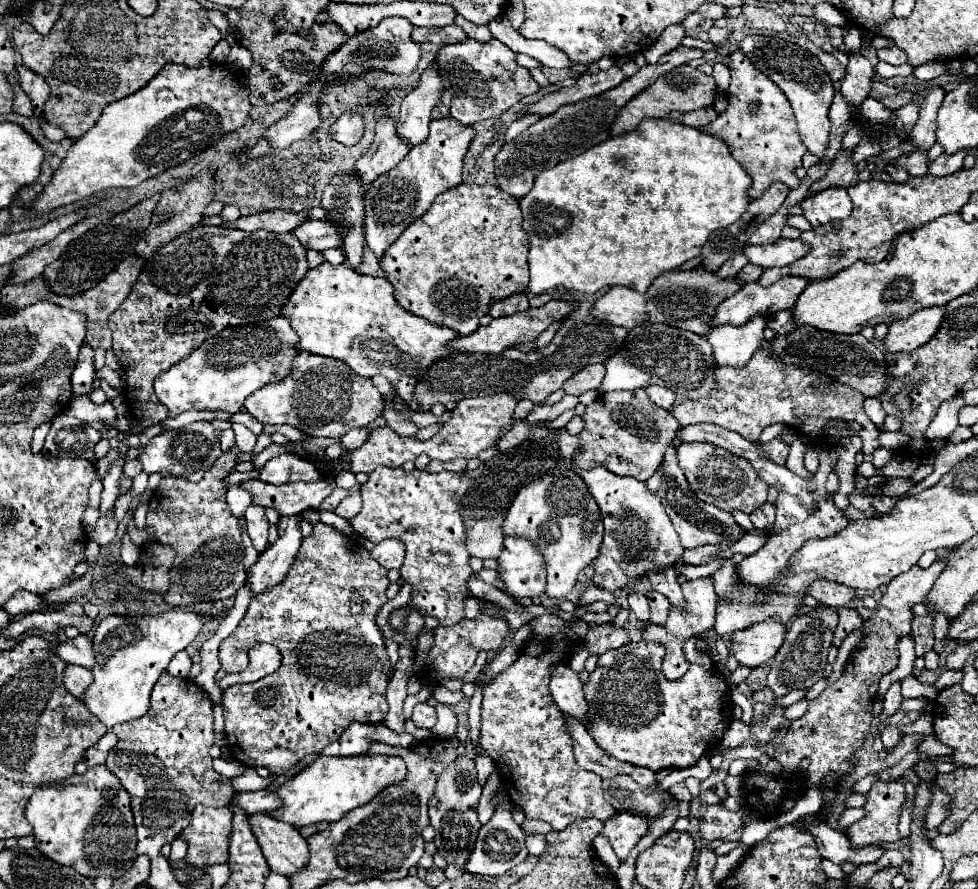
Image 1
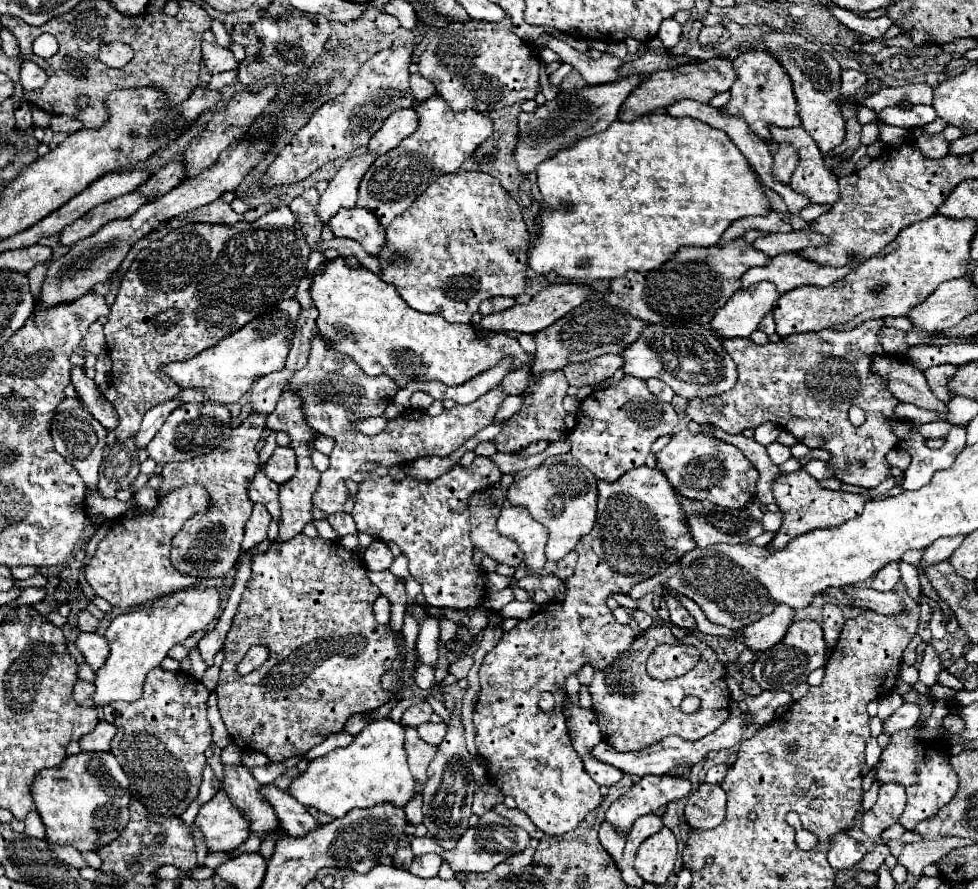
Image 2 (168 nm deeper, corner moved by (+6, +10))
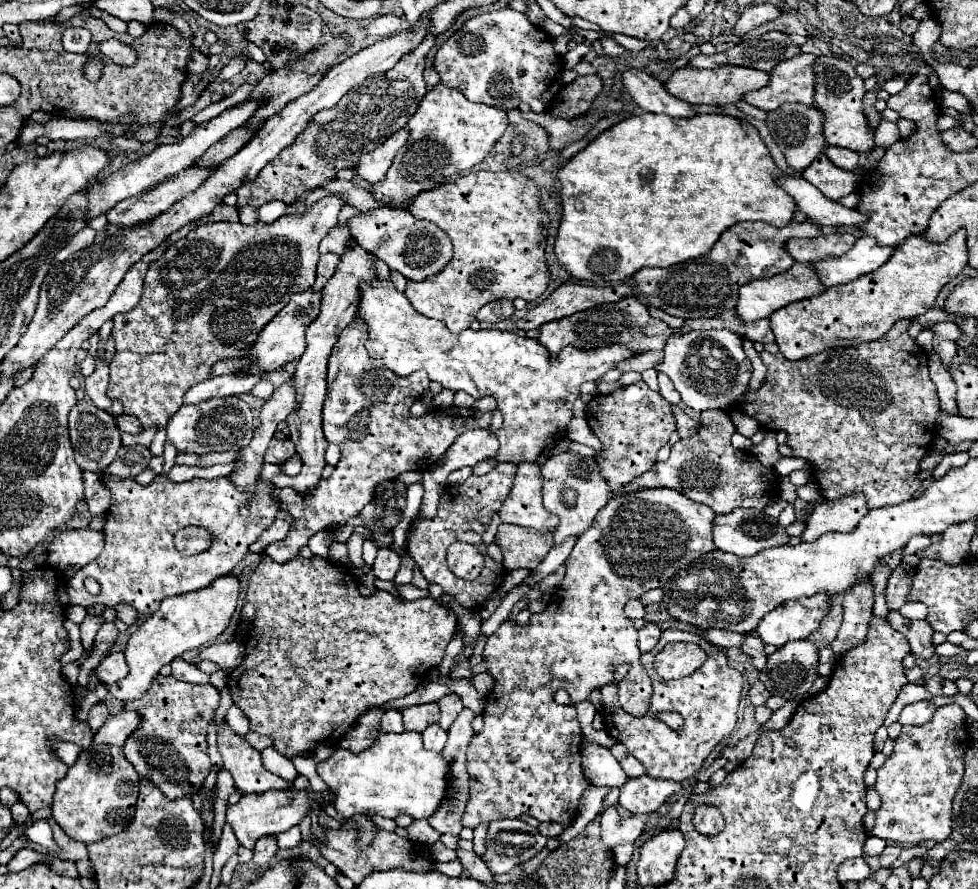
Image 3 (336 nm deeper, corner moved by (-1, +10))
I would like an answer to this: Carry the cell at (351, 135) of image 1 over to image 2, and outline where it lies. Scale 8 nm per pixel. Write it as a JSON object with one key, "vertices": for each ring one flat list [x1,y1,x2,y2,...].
{"vertices":[[405,45,401,49,383,49,373,55,353,77,347,91,319,107,309,123,299,129,293,141,277,155,277,159,269,165,265,173,263,187,301,181,327,161,343,157,357,147,365,147,371,135,395,109,413,105,415,97,409,87,409,63,413,49,415,45]]}

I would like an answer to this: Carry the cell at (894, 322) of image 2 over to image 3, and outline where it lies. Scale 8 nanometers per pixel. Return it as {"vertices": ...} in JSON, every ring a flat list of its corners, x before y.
{"vertices":[[952,321,934,325,934,327,932,327,932,333,936,333,938,337,944,337,944,339,950,339,950,341,954,341,954,343,960,341,960,329,958,329]]}

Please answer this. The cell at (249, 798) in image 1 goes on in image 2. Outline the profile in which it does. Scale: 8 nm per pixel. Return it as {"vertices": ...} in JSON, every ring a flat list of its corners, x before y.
{"vertices":[[263,785,261,787,261,797,267,799,267,803,275,809,279,821,281,821,281,829,285,829,289,835,293,837,303,837,309,831,317,829,317,821,307,813,307,809,289,793,281,791,275,785]]}

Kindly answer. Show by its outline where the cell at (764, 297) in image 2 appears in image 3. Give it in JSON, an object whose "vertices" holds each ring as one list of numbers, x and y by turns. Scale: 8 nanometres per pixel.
{"vertices":[[794,263,792,269,786,271,786,273,774,275,770,279,750,281,750,283,742,285,736,313,744,321,756,321,756,319,762,319,762,317,770,317,780,307,786,307,786,305,790,305,794,301,800,301,800,299,814,297,814,295,818,295,822,291,824,289,822,289,822,285,818,285,818,277,814,277,814,269,810,269,808,263]]}

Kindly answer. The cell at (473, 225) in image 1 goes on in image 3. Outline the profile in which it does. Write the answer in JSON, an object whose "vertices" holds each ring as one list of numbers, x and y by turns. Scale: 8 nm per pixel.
{"vertices":[[470,173,448,185,424,191,408,209,416,219,428,219,442,227,452,243,454,257,446,269,426,281,408,281,406,297,426,317,444,321,452,333,470,327,482,305,496,299,516,297,532,303,550,283,546,263,548,213,540,205,538,185,518,173]]}

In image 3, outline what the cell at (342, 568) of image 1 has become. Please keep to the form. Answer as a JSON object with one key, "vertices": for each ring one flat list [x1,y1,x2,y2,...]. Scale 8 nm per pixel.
{"vertices":[[268,555,262,557,262,561,258,563,258,567,254,569,254,575,250,579,248,591,246,591,246,601,250,601,256,607,256,621,252,623,252,631,250,635,244,639,246,645,246,657,242,661,240,667,236,667,230,675,228,675,228,689,232,691,232,699,234,703,248,715,250,719,250,729,260,733,260,735,268,735,274,739,274,747,288,759,302,755,302,753,314,753,316,747,320,745,334,745,342,739,342,735,350,729,350,725,370,707,374,705,386,705,392,699,398,697,406,697,410,695,424,679,426,675,440,665,446,645,452,639,452,635,456,633,458,621,454,611,446,609,442,601,436,601,432,597,424,597,424,599,416,599,416,601,400,601,396,599,392,593,388,591,374,591,372,597,362,597,358,593,358,583,354,579,352,573,336,567,332,561,322,559,322,557,312,557,312,559,304,559,304,557,296,557,294,561,282,563,278,565,276,561,272,561]]}

